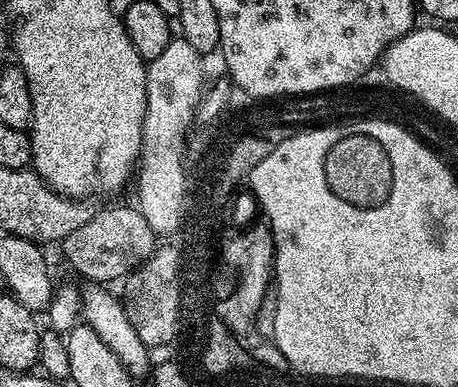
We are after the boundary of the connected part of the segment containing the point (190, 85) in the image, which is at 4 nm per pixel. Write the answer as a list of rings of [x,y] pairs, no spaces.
[[[183,36],[173,37],[170,44],[166,44],[159,56],[154,56],[152,62],[146,66],[146,112],[144,113],[144,144],[142,157],[138,162],[138,178],[140,174],[140,202],[138,209],[140,215],[150,224],[154,231],[156,228],[164,230],[176,226],[178,208],[181,207],[181,172],[179,165],[180,134],[187,125],[192,107],[196,103],[197,86],[201,83],[202,64],[201,54]]]

